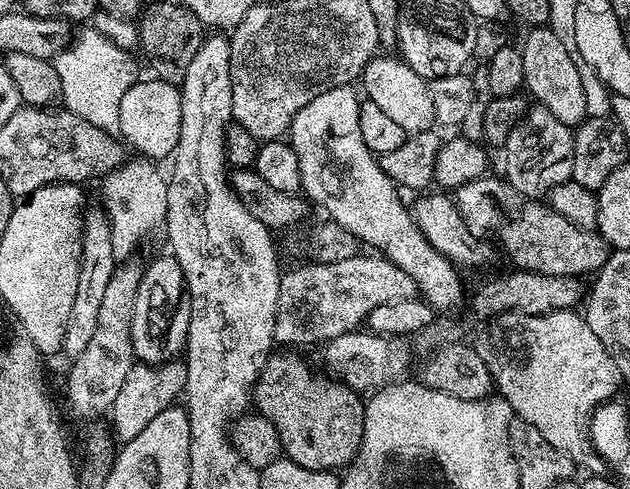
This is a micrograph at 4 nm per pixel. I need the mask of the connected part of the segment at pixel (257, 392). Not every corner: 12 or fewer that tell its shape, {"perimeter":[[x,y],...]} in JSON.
{"perimeter":[[273,353],[250,398],[283,457],[340,472],[366,402]]}

